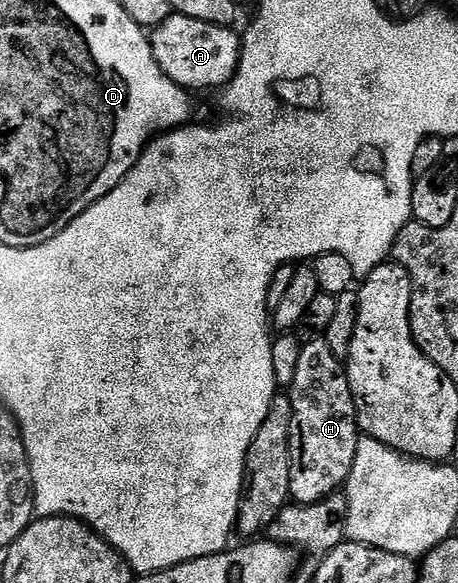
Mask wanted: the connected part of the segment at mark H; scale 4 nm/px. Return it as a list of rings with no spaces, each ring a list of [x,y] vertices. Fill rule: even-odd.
[[[325,337],[307,341],[300,352],[296,380],[288,388],[292,404],[292,484],[290,497],[299,506],[316,504],[345,487],[356,460],[358,413],[343,359],[328,348]]]

